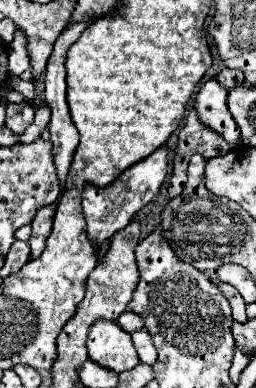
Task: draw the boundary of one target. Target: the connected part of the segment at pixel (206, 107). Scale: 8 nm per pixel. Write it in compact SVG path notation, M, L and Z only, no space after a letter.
M209 78L199 88L199 94L195 98L195 108L203 124L209 124L209 128L221 132L221 136L225 136L225 140L229 140L229 144L235 146L239 142L239 128L233 122L225 98L227 98L227 88L217 78Z

